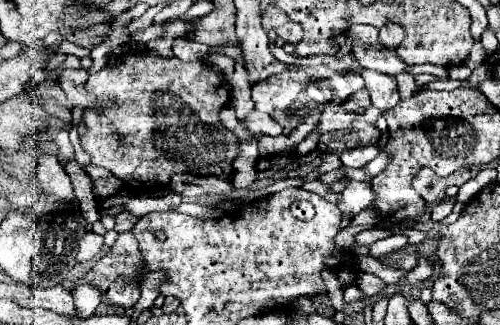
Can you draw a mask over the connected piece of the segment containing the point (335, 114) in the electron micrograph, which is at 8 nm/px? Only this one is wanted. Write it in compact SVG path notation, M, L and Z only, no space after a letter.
M334 104L334 106L326 106L324 112L320 114L320 122L316 126L316 130L324 132L332 132L332 130L340 130L350 126L350 122L354 120L354 112L346 112L346 108L342 104Z

